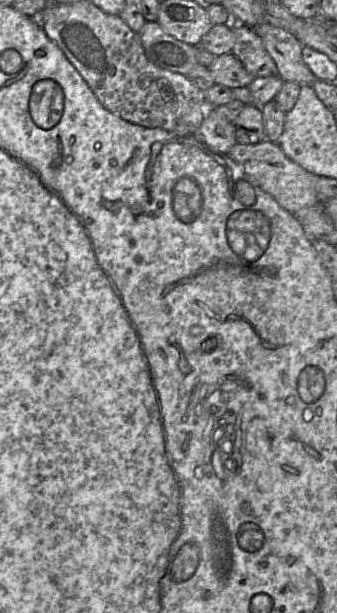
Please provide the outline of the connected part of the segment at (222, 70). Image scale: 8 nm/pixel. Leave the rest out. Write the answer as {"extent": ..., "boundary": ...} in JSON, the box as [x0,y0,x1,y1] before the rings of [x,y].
{"extent":[208,53,255,88],"boundary":[[[233,53],[216,56],[208,68],[216,84],[229,88],[249,86],[255,78]]]}

